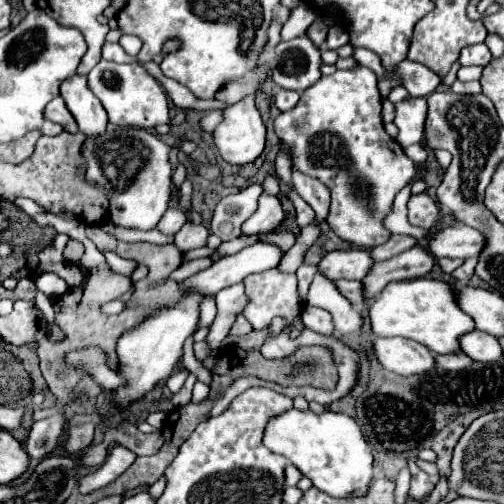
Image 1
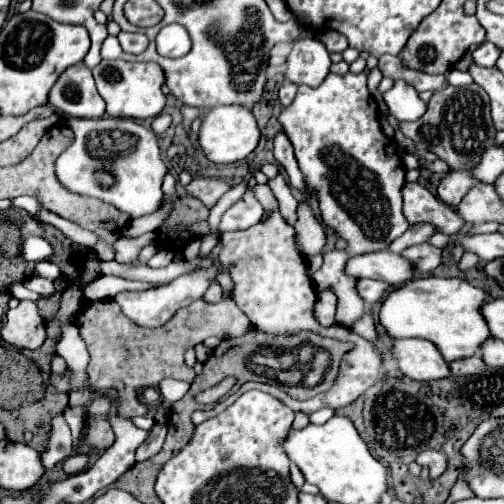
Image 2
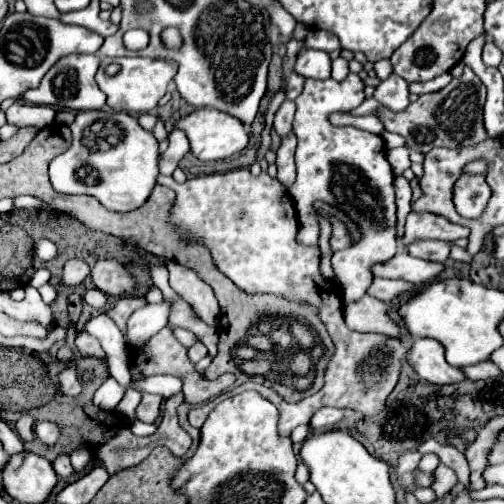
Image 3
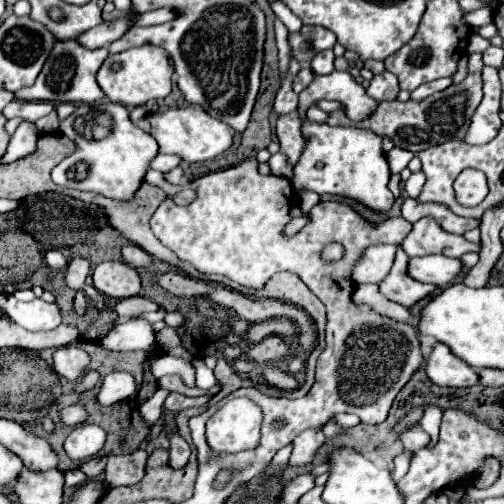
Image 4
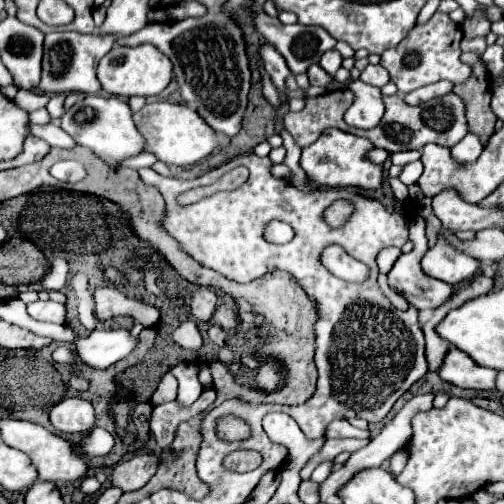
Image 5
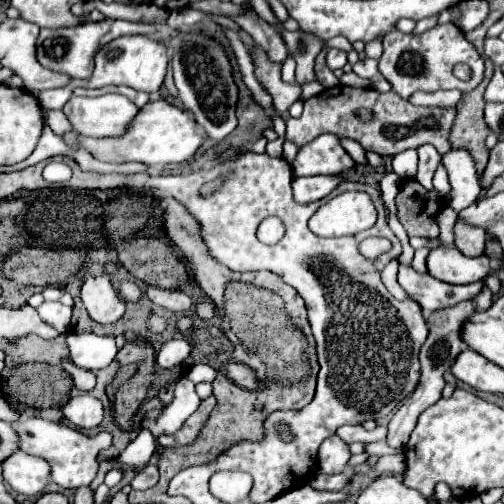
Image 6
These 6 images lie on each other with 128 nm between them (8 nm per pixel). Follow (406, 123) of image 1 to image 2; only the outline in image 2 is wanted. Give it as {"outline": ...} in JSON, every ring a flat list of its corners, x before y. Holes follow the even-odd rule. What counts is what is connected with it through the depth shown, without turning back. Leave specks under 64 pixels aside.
{"outline":[[396,80,394,88,384,94,384,102,398,122,414,122,426,112,426,102,410,84,404,84,402,80]]}

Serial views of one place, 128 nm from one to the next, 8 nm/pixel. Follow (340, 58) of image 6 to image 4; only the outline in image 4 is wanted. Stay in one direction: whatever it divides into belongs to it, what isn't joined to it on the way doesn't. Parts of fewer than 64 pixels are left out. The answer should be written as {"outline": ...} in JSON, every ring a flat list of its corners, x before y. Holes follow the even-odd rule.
{"outline":[[324,50,316,54,310,62,310,68,314,74,330,74,334,70,334,54,332,50]]}

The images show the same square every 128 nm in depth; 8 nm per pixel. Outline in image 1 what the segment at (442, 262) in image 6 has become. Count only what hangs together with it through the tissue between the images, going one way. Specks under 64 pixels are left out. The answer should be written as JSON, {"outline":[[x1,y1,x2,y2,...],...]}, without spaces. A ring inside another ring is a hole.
{"outline":[[360,248,334,250,320,260,318,272,328,276,330,280,338,280,338,278,362,280,372,264,374,260,366,250,360,250]]}

